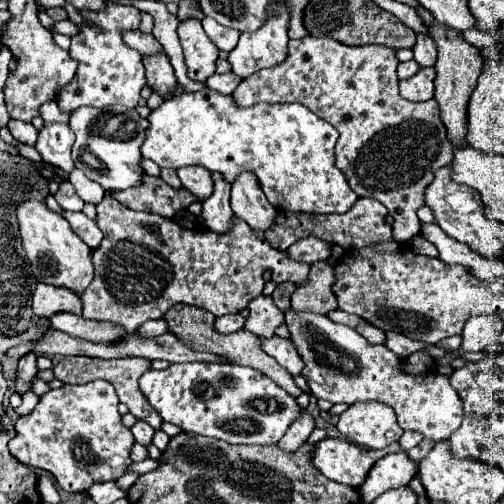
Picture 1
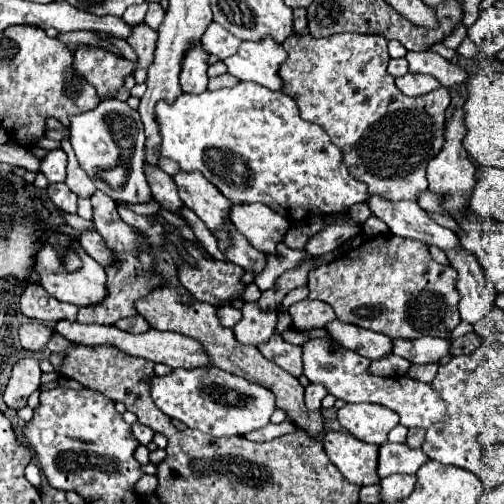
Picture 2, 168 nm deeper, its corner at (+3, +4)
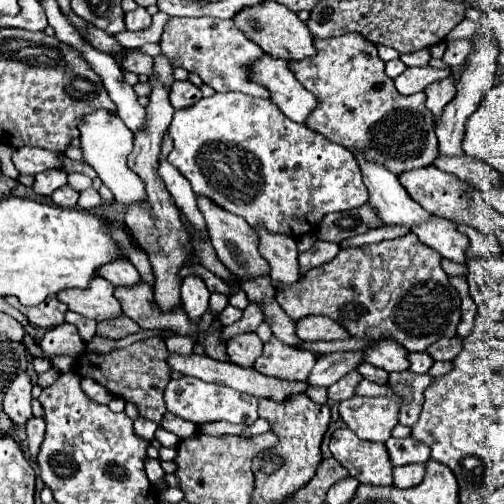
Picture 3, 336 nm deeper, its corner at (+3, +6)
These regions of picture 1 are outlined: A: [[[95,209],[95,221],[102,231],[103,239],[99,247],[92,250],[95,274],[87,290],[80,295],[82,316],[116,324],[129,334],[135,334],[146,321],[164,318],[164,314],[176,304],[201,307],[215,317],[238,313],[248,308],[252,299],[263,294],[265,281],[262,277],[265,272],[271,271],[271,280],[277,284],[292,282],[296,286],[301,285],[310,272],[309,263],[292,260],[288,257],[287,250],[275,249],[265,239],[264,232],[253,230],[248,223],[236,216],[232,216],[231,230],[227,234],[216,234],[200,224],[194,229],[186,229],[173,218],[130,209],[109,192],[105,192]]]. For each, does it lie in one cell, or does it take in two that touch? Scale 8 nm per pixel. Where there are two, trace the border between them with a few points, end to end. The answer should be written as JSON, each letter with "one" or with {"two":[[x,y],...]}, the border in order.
{"A":"one"}

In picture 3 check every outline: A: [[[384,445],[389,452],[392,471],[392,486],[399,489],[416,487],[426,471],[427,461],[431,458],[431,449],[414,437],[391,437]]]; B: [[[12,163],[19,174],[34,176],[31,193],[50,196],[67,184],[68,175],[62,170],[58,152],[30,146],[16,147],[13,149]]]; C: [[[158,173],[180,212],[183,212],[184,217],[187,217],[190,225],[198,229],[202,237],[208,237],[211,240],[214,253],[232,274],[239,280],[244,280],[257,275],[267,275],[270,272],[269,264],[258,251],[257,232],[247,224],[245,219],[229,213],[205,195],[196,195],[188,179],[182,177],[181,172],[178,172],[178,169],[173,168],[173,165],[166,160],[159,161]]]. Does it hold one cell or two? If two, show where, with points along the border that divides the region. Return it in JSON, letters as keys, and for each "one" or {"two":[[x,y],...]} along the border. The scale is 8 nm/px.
{"A":{"two":[[425,464],[410,463],[393,468]]},"B":{"two":[[61,168],[47,168],[34,176]]},"C":{"two":[[198,195],[196,197],[196,205],[204,220],[208,236]]}}

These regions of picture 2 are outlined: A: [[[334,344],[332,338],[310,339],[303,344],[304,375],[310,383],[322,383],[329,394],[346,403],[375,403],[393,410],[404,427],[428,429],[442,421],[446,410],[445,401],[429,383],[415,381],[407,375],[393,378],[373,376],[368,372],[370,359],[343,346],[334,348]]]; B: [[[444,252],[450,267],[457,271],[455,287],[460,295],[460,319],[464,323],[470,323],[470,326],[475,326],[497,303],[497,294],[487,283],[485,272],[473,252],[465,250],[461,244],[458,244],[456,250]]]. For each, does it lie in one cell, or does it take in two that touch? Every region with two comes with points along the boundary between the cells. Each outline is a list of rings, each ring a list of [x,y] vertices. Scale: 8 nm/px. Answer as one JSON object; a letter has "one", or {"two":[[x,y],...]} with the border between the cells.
{"A":"one","B":"one"}

